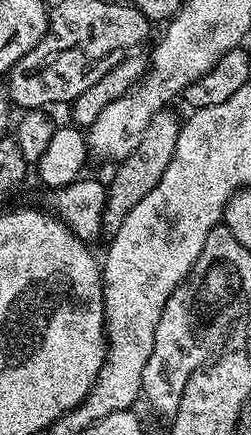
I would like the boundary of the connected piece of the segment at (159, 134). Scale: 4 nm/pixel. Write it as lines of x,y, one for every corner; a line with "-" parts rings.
164,108
161,112
157,112
157,116
149,120
141,144
137,144
137,148
133,148
130,156
116,165
119,167
116,168
115,175
112,176
107,186
107,204
103,213
104,231
113,232
121,228
121,220
125,220
125,216
129,216
133,207
140,200
145,200
145,196
149,196
153,188
157,188
157,180
165,176
165,168
169,168
169,160
173,160
173,152
177,152
180,125
181,118
178,118
171,108

